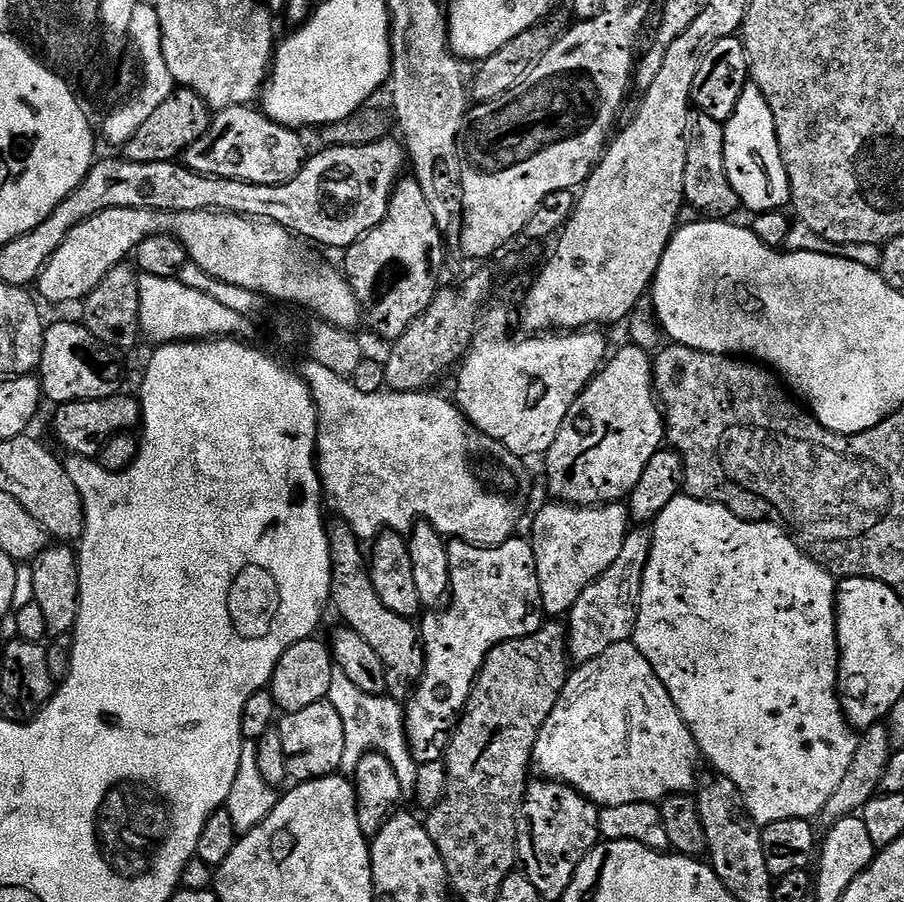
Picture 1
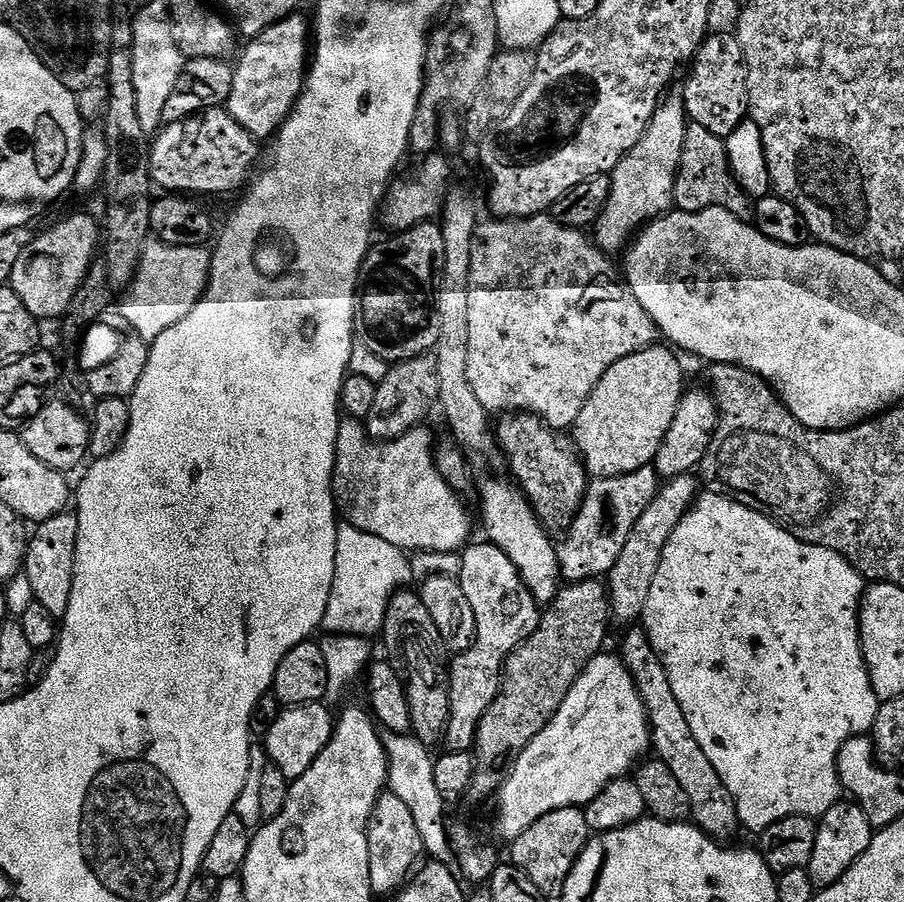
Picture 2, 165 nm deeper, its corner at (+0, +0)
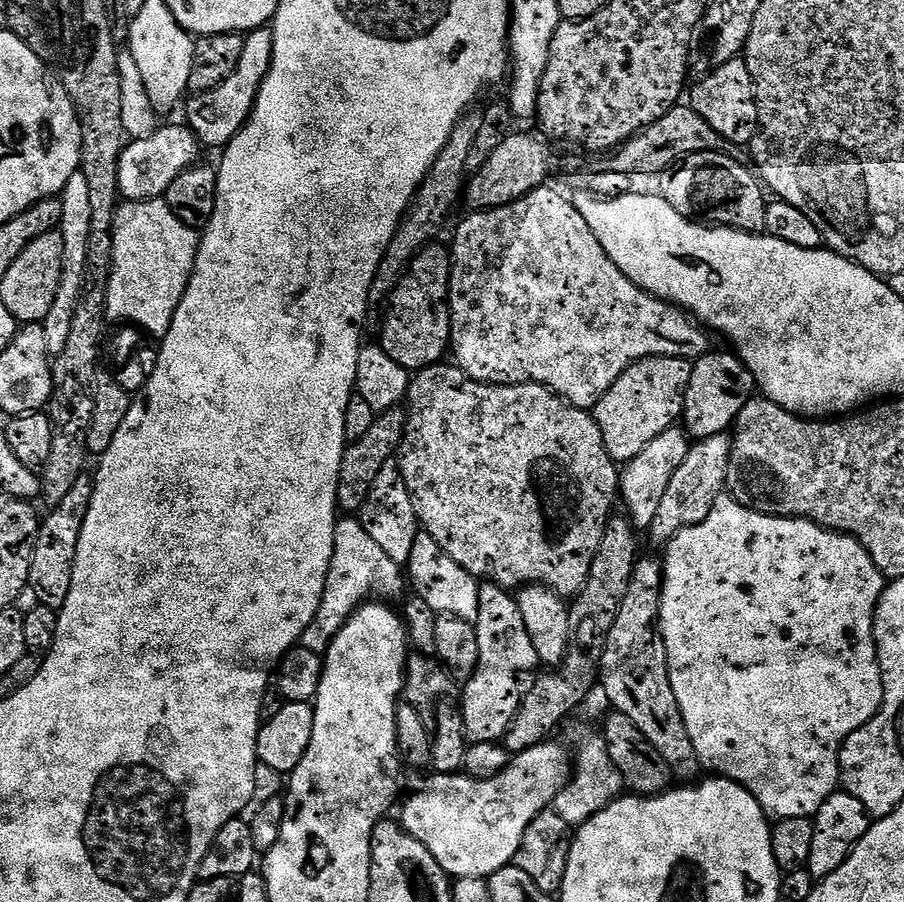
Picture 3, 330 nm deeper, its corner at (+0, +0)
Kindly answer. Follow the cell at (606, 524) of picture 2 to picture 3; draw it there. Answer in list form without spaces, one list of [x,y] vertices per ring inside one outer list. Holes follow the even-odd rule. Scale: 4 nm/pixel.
[[[673,426],[658,434],[638,458],[627,461],[626,467],[620,473],[619,499],[625,504],[627,515],[633,528],[646,530],[654,522],[654,514],[658,514],[658,506],[666,494],[666,486],[670,486],[670,478],[674,478],[674,470],[686,462],[686,454],[690,447],[690,437],[683,427]]]

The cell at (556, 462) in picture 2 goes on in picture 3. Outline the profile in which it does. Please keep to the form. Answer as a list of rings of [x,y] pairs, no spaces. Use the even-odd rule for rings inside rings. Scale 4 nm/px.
[[[452,362],[431,364],[428,368],[419,369],[411,377],[406,411],[408,421],[398,449],[398,461],[414,510],[417,511],[419,527],[428,532],[450,558],[474,577],[483,578],[509,590],[540,584],[560,596],[575,598],[584,588],[590,566],[594,566],[594,554],[598,554],[598,546],[602,546],[608,521],[614,515],[612,507],[618,504],[620,494],[621,469],[617,461],[610,458],[606,442],[602,442],[602,430],[598,430],[595,415],[587,408],[575,408],[568,400],[562,399],[559,394],[541,384],[483,384],[470,378]]]

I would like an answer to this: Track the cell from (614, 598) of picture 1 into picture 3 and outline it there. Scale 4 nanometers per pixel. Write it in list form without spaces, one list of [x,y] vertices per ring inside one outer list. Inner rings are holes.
[[[727,435],[695,441],[689,447],[686,462],[674,470],[674,478],[670,478],[670,486],[666,486],[666,494],[658,506],[658,514],[654,514],[654,522],[646,529],[646,536],[664,546],[682,530],[702,522],[706,514],[710,514],[716,497],[725,491],[731,456],[732,441]]]

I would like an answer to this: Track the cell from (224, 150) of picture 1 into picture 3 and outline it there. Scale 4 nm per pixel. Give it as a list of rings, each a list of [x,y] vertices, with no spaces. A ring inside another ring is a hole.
[[[180,124],[157,127],[154,134],[125,143],[124,153],[118,162],[118,186],[125,201],[161,199],[167,193],[170,182],[174,182],[182,170],[191,168],[201,159],[200,139],[192,133],[191,128]]]

